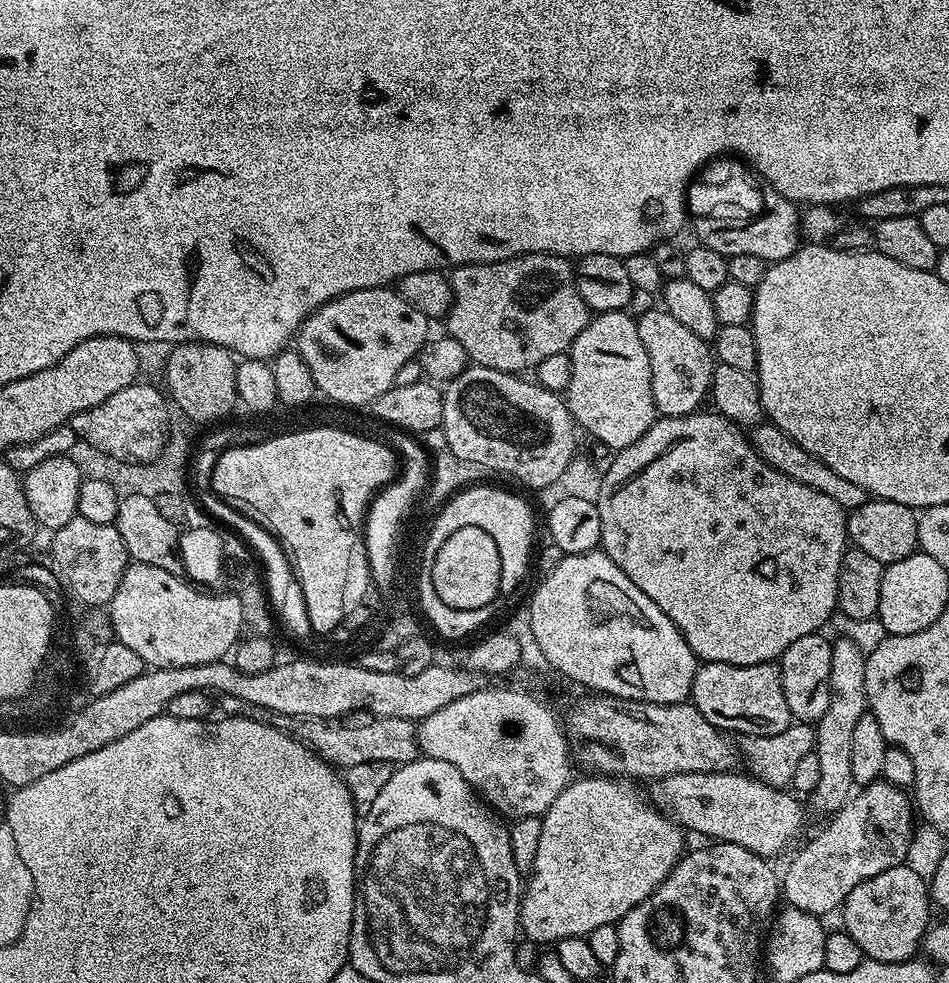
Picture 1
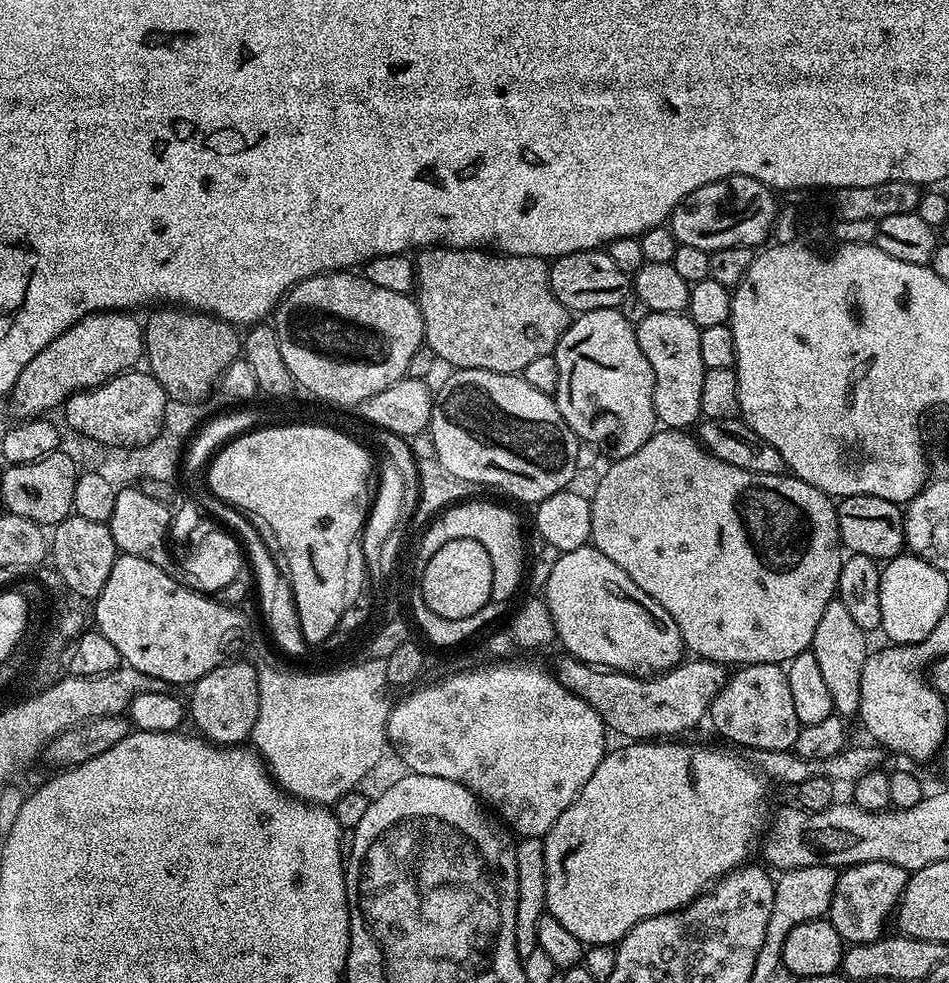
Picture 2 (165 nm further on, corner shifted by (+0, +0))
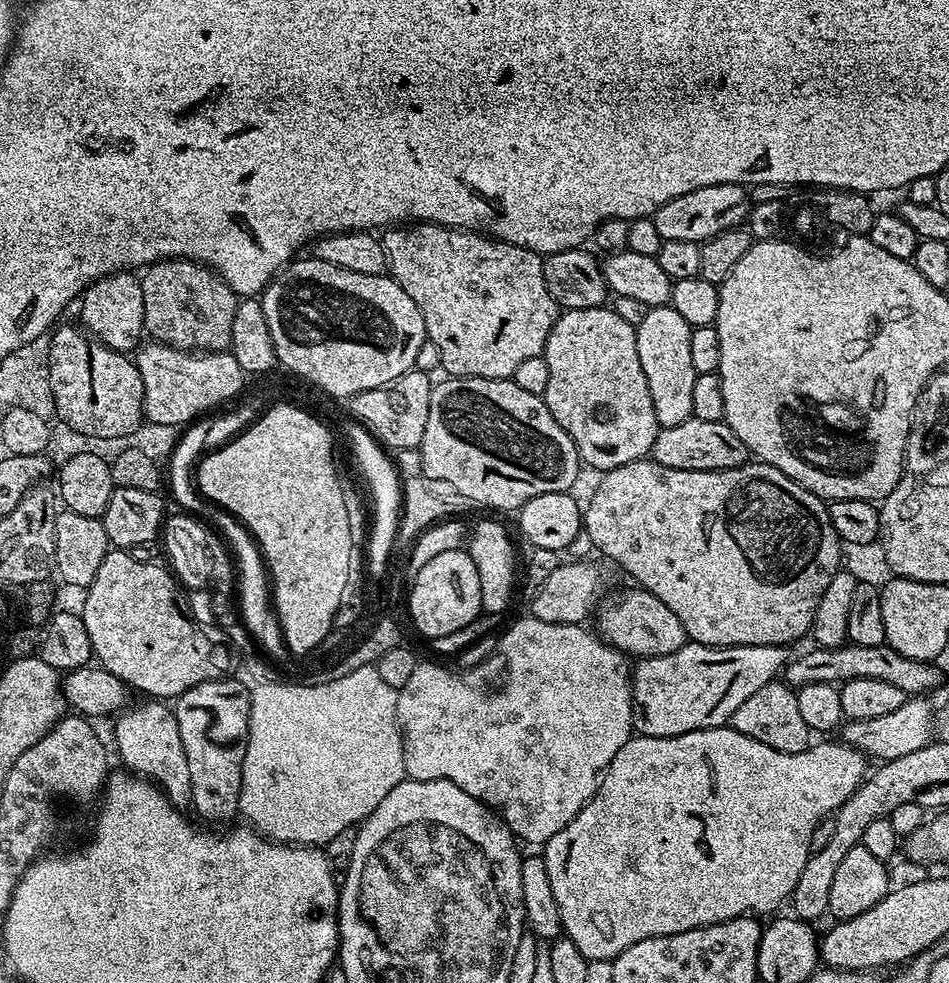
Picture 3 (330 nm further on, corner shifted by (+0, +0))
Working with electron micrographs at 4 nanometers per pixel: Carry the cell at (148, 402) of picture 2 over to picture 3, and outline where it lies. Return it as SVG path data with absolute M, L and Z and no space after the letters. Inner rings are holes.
M75 323L63 324L51 333L48 345L48 377L56 416L78 430L78 434L94 438L122 438L130 435L145 419L142 374L136 368L135 359L129 358L125 353L115 352L95 338L89 338Z

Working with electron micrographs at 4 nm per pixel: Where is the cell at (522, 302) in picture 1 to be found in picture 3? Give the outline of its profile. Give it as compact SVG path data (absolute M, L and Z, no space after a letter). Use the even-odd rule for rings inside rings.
M412 222L407 226L389 227L383 233L382 243L384 245L384 253L388 259L388 272L392 279L398 282L398 286L402 286L402 290L406 290L406 294L410 294L410 298L414 298L414 306L418 306L418 310L422 310L422 318L424 319L428 339L434 342L434 346L438 346L440 368L443 371L448 371L445 373L449 377L481 376L491 380L506 380L512 377L514 370L518 370L518 366L522 362L526 362L526 358L544 355L544 347L548 341L548 335L553 326L556 325L558 305L554 302L550 290L546 290L544 256L541 253L531 252L530 249L522 246L507 244L504 240L495 239L476 230L447 228L441 224L425 224L423 222Z

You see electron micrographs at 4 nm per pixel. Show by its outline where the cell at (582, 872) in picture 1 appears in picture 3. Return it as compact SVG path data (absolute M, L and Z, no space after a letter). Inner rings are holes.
M731 726L694 730L677 736L633 735L626 746L622 746L622 750L614 754L614 762L610 762L602 778L602 786L598 786L598 794L594 794L594 798L590 798L590 802L582 806L577 816L543 845L546 874L550 874L550 886L554 889L554 898L562 914L564 935L570 938L570 942L574 942L574 946L578 946L578 950L582 950L587 960L613 961L618 954L622 954L622 950L646 938L682 934L686 930L726 922L739 916L774 911L783 900L785 903L791 897L794 886L798 886L802 866L806 866L812 852L811 836L815 828L836 813L842 802L846 802L846 798L850 798L850 794L854 794L854 790L858 790L858 786L869 775L869 761L863 752L843 742L835 743L813 743L804 752L786 754L766 746L766 742L738 734L738 730Z

